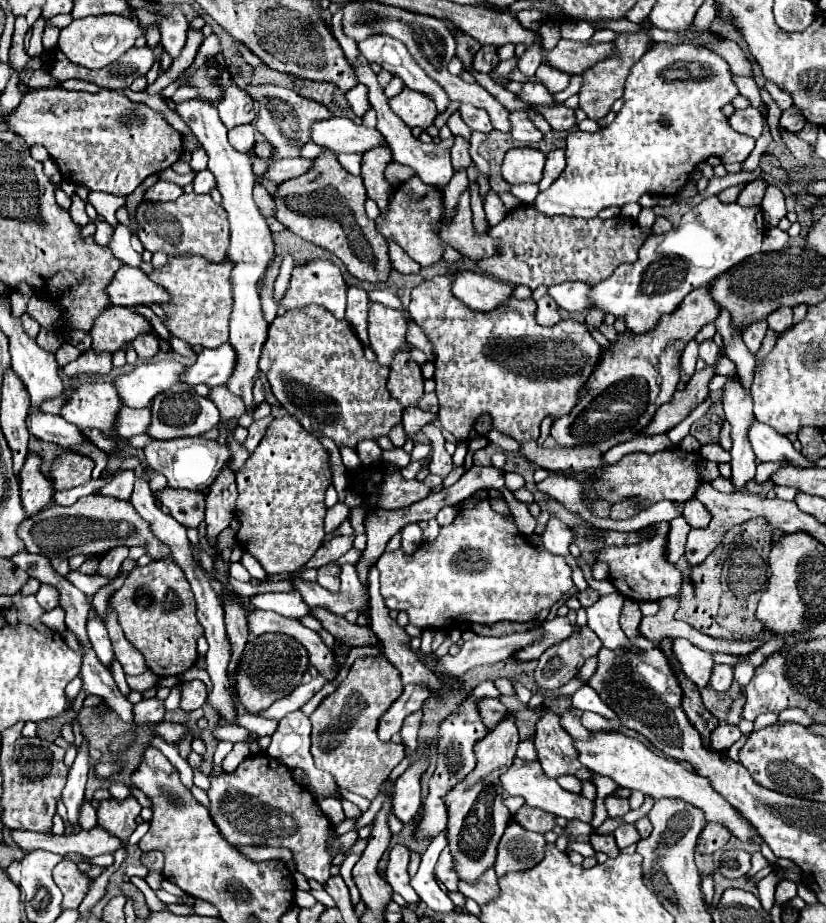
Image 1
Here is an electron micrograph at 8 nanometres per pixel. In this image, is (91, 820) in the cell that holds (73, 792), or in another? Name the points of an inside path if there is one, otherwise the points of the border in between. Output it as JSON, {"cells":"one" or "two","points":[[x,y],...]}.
{"cells":"two","points":[[82,829],[81,825],[79,824],[79,814],[81,808],[83,807],[84,801]]}

